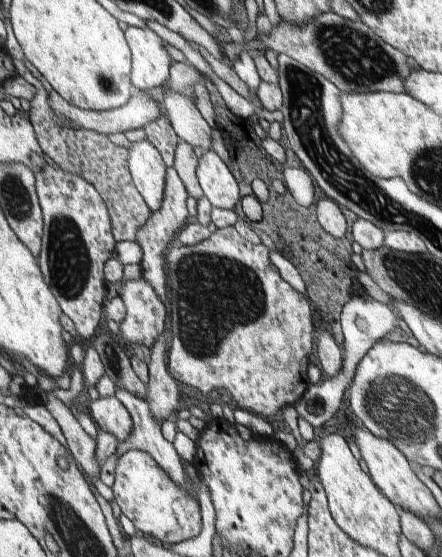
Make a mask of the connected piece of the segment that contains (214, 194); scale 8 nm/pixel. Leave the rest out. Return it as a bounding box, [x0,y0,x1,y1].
[197,150,240,210]

